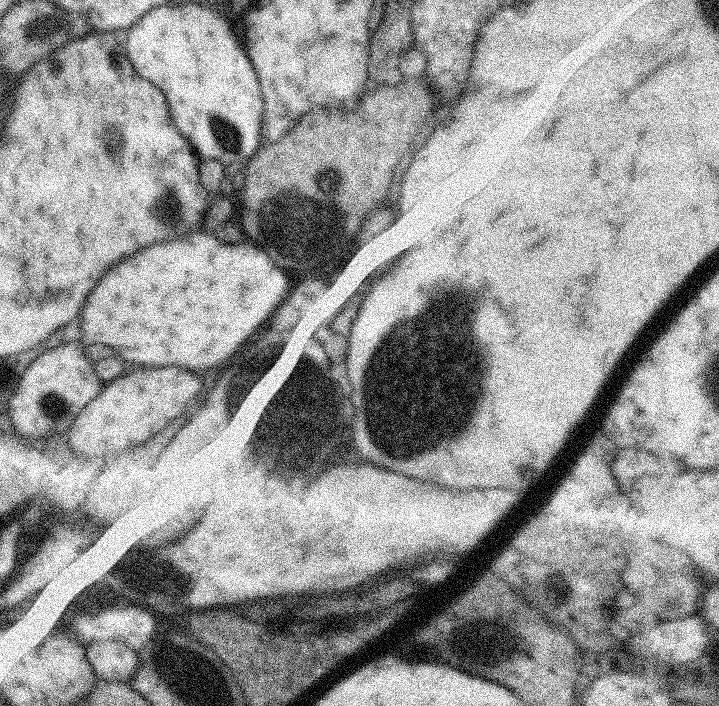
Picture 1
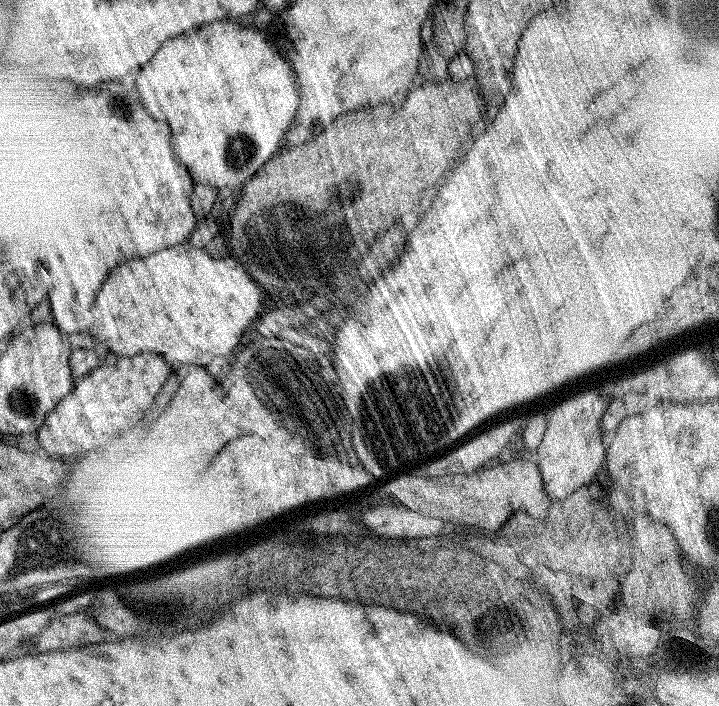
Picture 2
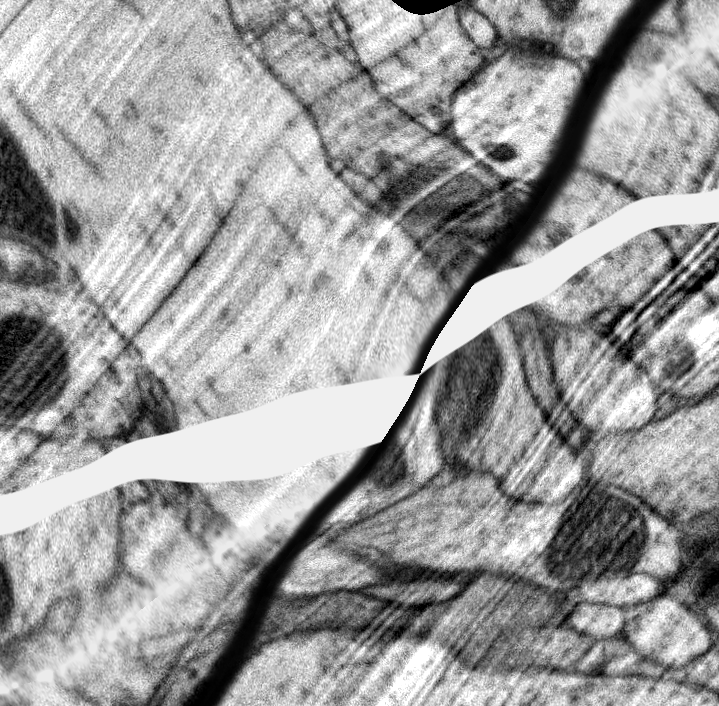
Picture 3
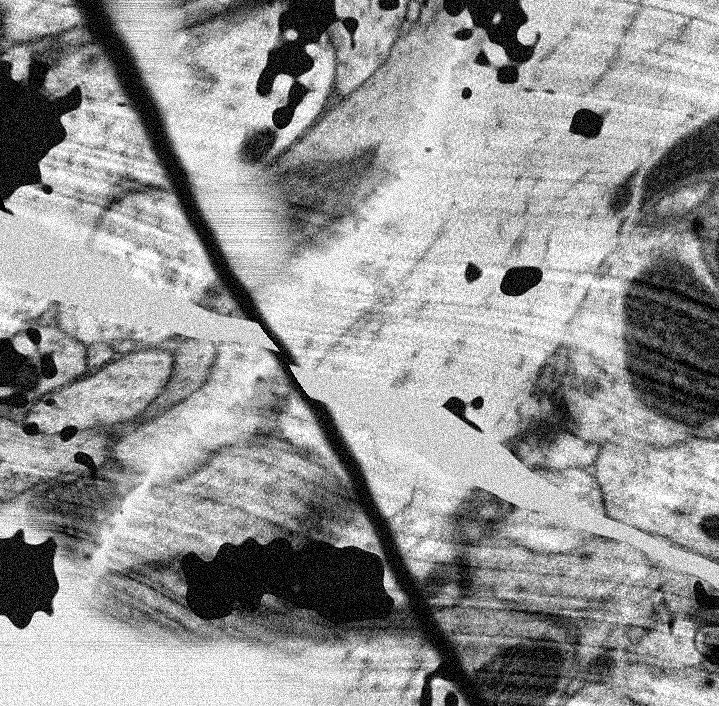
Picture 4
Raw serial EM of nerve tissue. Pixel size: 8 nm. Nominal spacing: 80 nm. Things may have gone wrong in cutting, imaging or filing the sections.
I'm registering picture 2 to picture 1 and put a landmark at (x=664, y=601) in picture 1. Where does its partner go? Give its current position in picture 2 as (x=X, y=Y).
(x=655, y=611)

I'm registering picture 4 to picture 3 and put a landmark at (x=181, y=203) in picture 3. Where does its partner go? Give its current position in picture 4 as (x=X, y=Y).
(x=530, y=192)

